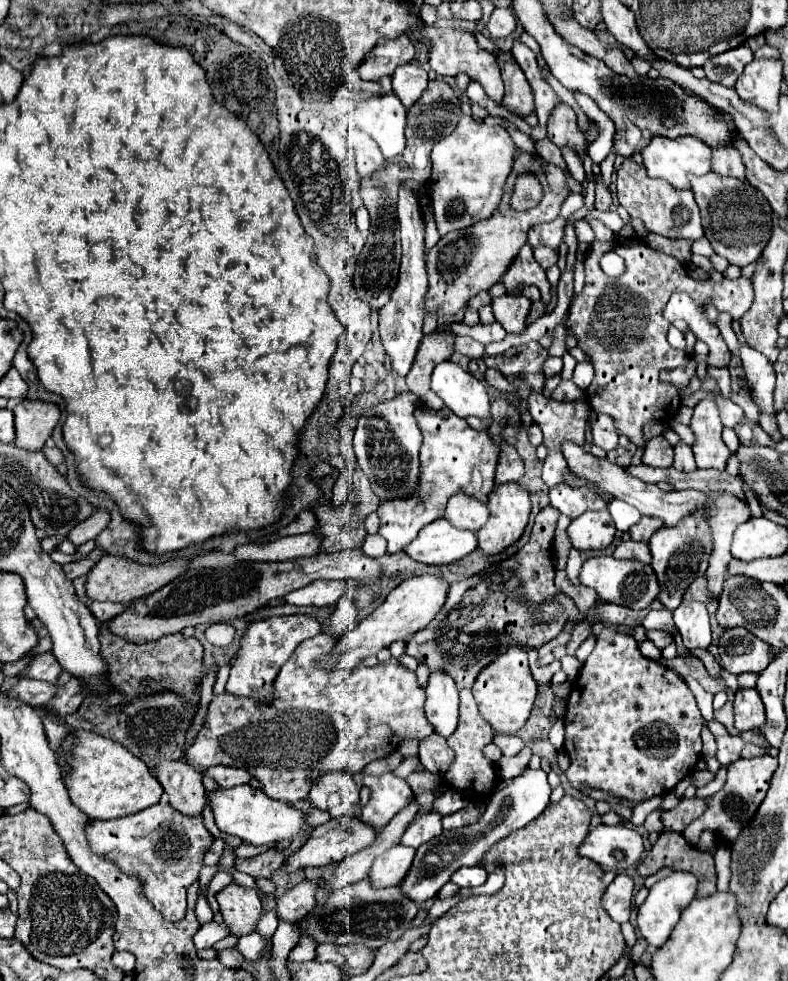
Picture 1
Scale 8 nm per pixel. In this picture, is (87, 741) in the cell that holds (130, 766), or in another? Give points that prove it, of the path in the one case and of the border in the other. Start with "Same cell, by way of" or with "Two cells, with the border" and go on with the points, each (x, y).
Same cell, by way of (110, 749)

